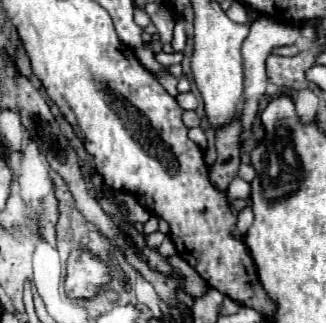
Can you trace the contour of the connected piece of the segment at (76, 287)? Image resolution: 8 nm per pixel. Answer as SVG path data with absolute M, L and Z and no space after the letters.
M76 251L68 259L66 293L68 297L92 297L108 281L106 263L96 261L90 253Z

